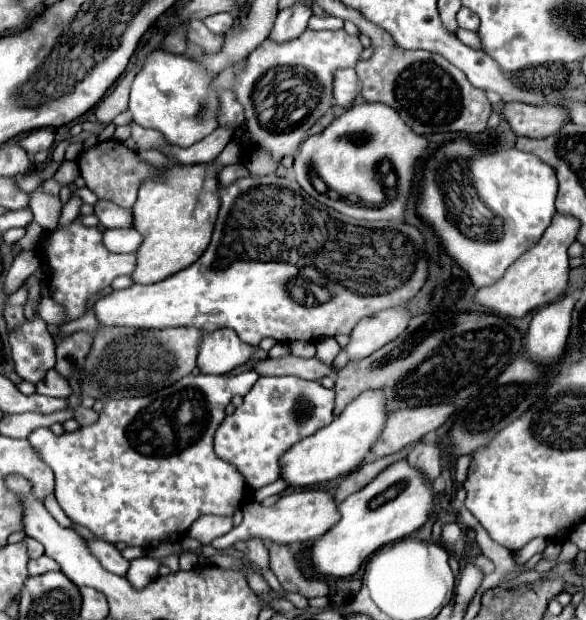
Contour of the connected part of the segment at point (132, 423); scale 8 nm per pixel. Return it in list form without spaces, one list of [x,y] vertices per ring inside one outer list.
[[[242,371],[238,375],[228,375],[228,377],[220,377],[220,375],[188,375],[184,379],[180,379],[178,383],[154,393],[154,395],[146,395],[146,397],[130,397],[130,399],[110,399],[104,409],[100,411],[100,419],[94,425],[88,427],[80,427],[78,431],[72,433],[62,433],[60,437],[54,435],[50,429],[42,427],[36,429],[28,441],[32,443],[32,447],[42,455],[42,459],[52,467],[54,475],[56,475],[56,499],[60,503],[60,507],[64,509],[64,513],[78,525],[86,527],[88,531],[92,531],[92,535],[108,541],[108,543],[126,543],[128,547],[142,547],[142,549],[154,549],[160,543],[176,543],[184,537],[184,533],[190,529],[190,525],[202,517],[202,515],[222,515],[222,517],[232,517],[234,511],[242,505],[244,493],[246,493],[246,481],[244,475],[230,463],[222,461],[216,453],[214,453],[214,433],[218,429],[218,425],[224,421],[226,417],[226,405],[230,403],[230,399],[234,395],[246,395],[252,385],[258,381],[258,373],[254,371]]]

